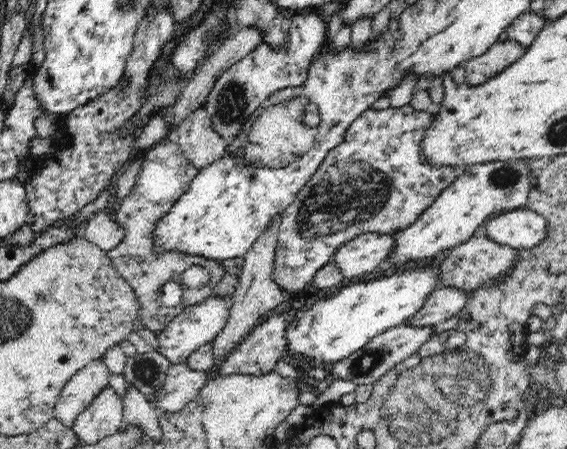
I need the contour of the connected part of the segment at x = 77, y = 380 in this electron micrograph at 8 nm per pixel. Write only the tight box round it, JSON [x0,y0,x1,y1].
[54,358,109,427]

